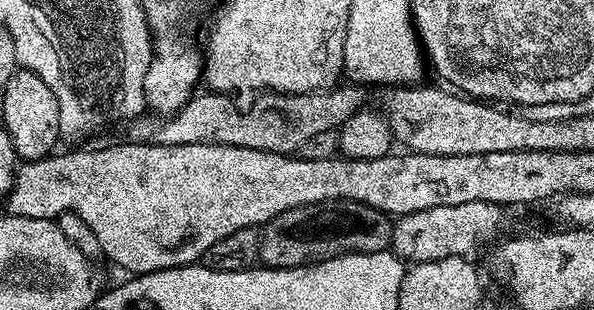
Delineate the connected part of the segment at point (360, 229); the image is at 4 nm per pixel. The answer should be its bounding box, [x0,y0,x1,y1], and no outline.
[259,200,392,268]

